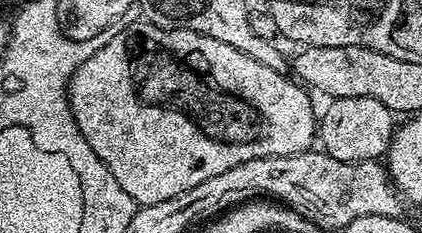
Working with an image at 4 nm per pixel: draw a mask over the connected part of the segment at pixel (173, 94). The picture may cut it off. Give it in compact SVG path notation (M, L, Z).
M139 24L128 25L121 33L114 34L108 42L105 40L101 43L98 51L94 51L90 59L82 62L68 80L68 106L78 123L78 131L82 131L94 155L98 155L98 159L106 163L110 175L118 179L118 187L122 187L122 191L126 191L126 195L130 195L130 199L137 206L174 199L182 195L182 191L190 191L190 187L198 187L198 183L214 175L222 175L222 171L230 171L230 167L238 167L238 163L246 163L246 159L294 155L309 152L313 148L318 137L318 113L312 110L312 101L308 98L309 90L293 80L287 72L271 69L250 55L230 47L230 43L218 43L218 39L210 39L206 34L195 33L189 29L163 29L157 25Z

